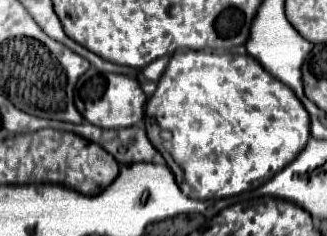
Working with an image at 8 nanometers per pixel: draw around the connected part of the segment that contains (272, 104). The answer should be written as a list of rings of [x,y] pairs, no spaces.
[[[187,51],[187,53],[175,53],[175,55],[171,55],[171,59],[169,59],[169,63],[167,63],[163,75],[161,75],[161,79],[157,81],[155,93],[151,95],[151,99],[145,105],[145,129],[147,129],[149,141],[163,155],[167,167],[175,175],[177,185],[181,187],[181,191],[187,197],[191,197],[191,199],[225,199],[225,197],[233,197],[233,195],[239,195],[243,191],[251,191],[251,189],[261,187],[273,175],[277,175],[277,171],[281,171],[283,167],[287,167],[301,153],[301,149],[305,147],[305,143],[309,139],[309,115],[307,115],[305,107],[301,107],[301,101],[293,95],[293,91],[289,87],[285,87],[283,83],[279,83],[277,79],[273,79],[261,67],[261,63],[257,63],[251,55]]]

